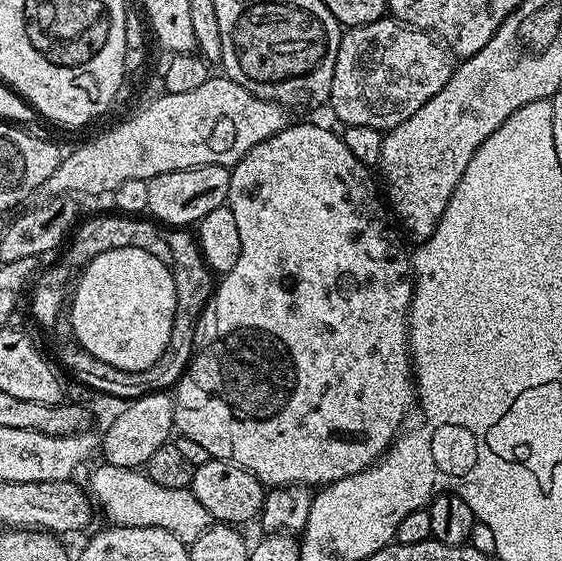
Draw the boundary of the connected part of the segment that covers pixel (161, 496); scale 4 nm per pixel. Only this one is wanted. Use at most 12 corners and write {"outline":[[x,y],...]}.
{"outline":[[101,464],[87,490],[114,526],[191,544],[211,525],[192,489]]}

